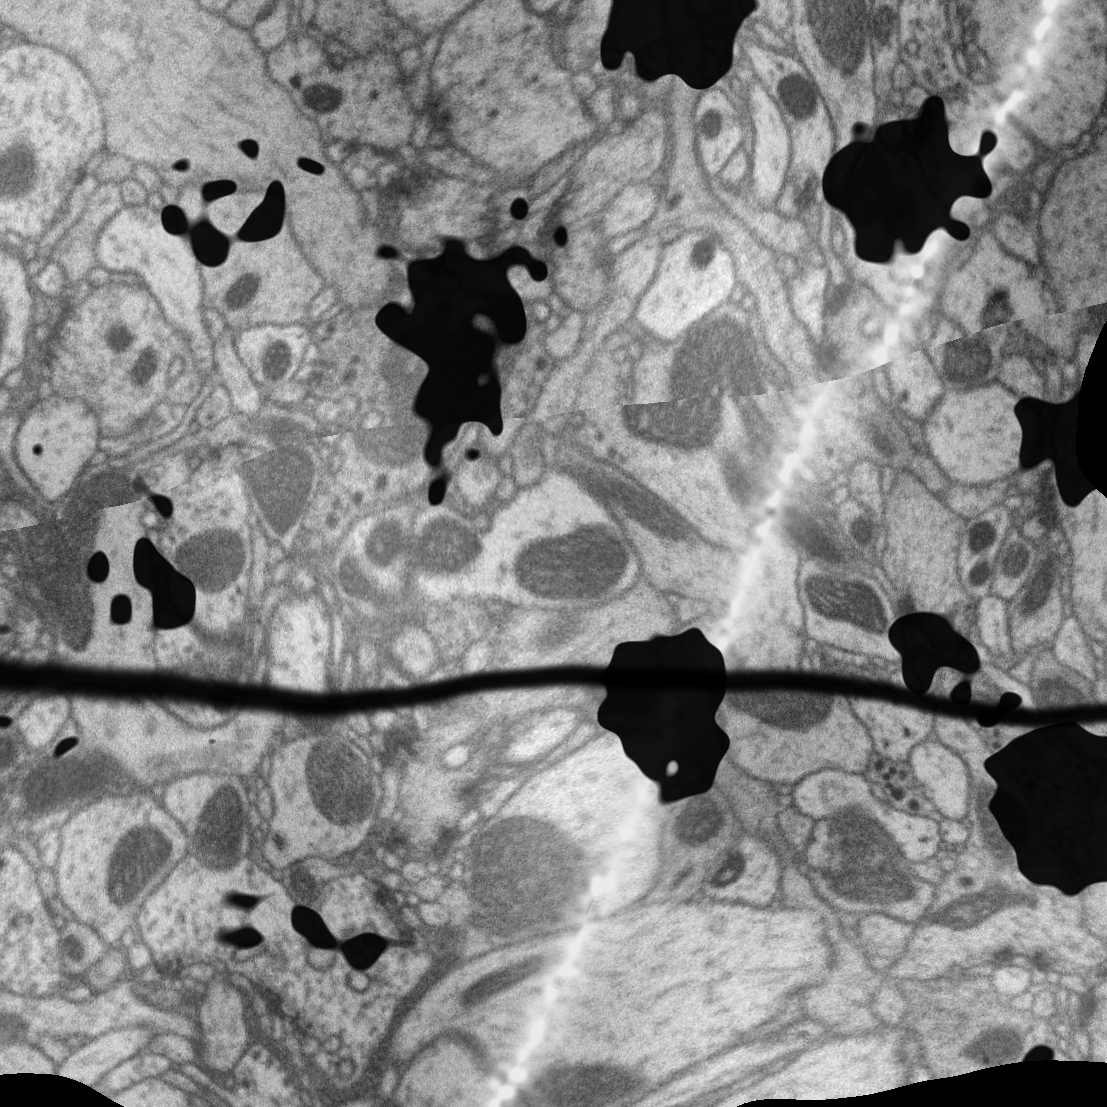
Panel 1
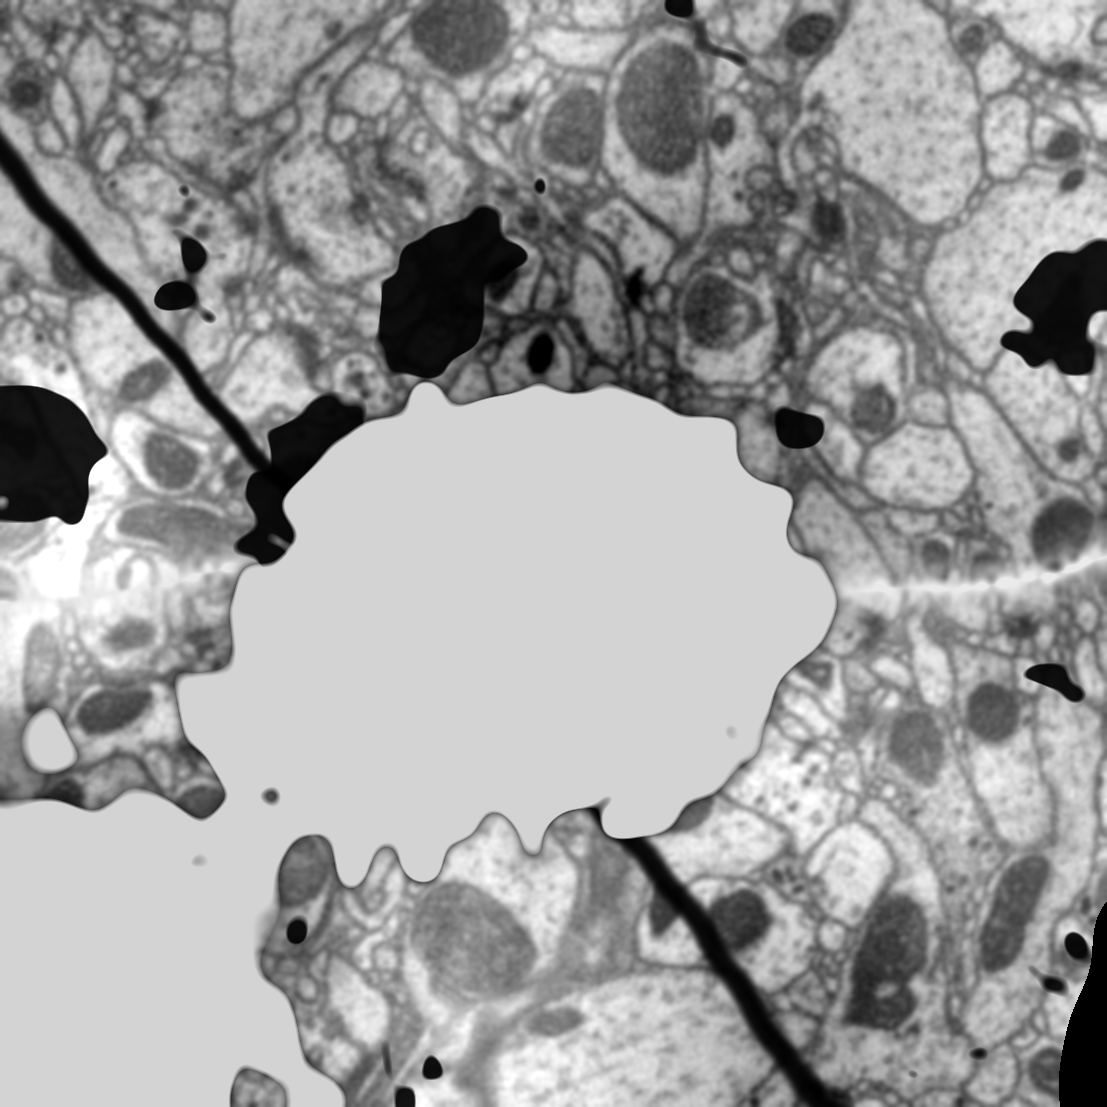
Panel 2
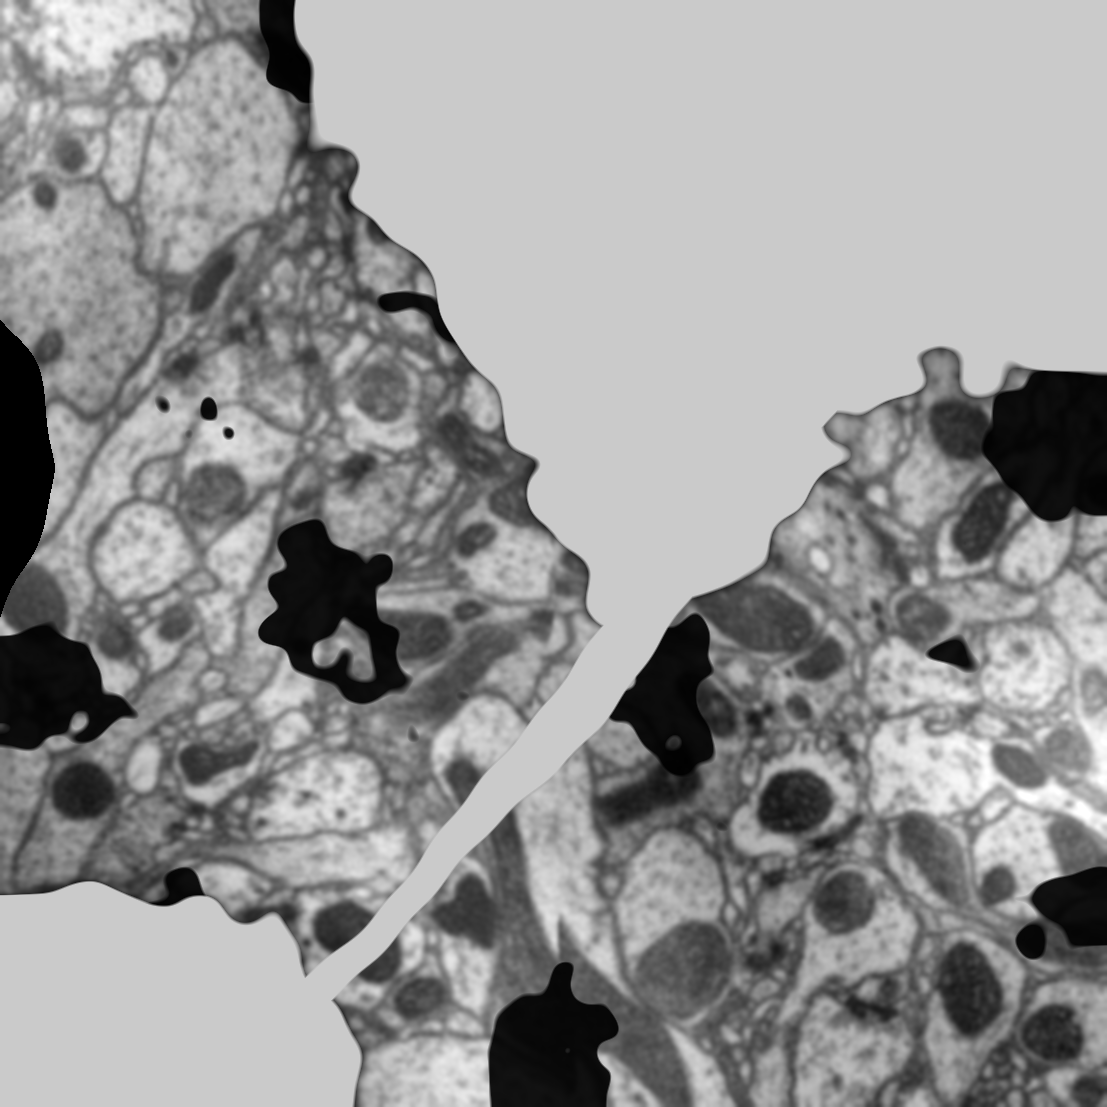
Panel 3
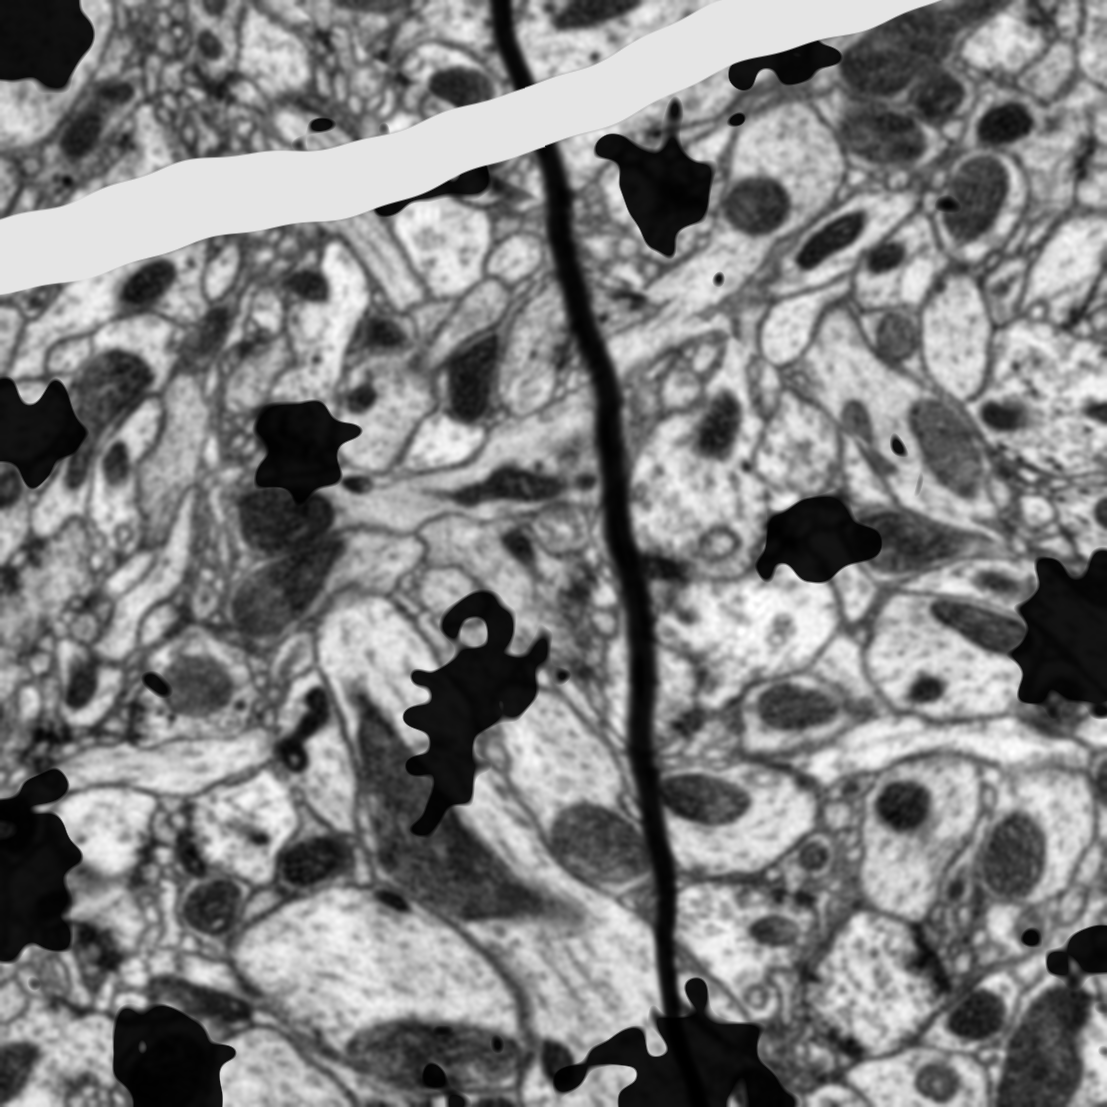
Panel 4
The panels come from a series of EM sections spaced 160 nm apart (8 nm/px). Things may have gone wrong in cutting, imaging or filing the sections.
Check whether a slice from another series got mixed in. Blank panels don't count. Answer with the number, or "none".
none

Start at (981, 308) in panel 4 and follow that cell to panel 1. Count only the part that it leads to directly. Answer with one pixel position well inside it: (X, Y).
(60, 435)

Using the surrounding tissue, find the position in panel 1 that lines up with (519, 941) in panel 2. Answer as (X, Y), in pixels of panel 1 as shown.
(573, 868)

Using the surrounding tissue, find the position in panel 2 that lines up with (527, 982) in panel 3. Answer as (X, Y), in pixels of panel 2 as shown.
(626, 910)

